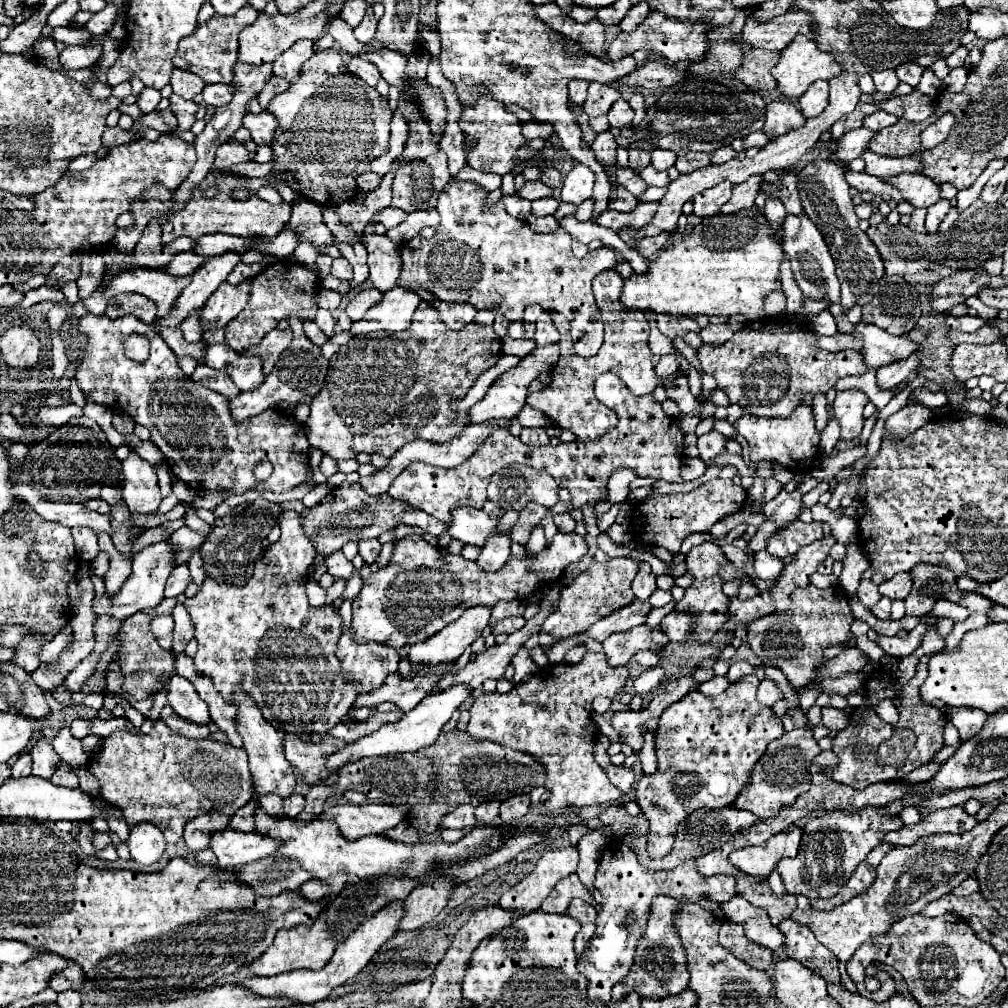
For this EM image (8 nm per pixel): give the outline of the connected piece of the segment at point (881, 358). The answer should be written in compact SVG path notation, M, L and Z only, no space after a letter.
M862 322L856 324L856 332L852 334L852 338L862 338L864 362L872 370L894 364L920 350L920 344L908 340L906 336L892 336L878 326Z

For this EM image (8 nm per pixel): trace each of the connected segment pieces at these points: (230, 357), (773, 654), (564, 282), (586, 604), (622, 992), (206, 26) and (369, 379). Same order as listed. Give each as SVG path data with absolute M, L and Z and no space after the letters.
M216 344L206 348L206 364L220 372L226 372L240 390L252 390L264 382L262 360L258 356L238 356L228 344Z
M810 584L806 588L794 590L792 610L768 614L768 618L760 618L760 622L752 622L752 626L746 626L748 646L762 660L762 664L780 668L788 676L790 684L800 690L814 678L816 664L826 662L822 652L828 646L840 644L850 636L854 616L849 606L844 590L834 586L820 590Z
M452 180L444 192L440 192L436 210L442 218L440 226L436 228L436 234L430 240L424 240L420 236L412 238L402 248L402 274L398 284L412 288L420 286L432 292L438 300L444 302L468 302L478 310L494 310L502 314L508 322L522 320L524 308L530 304L540 304L546 312L560 312L570 322L570 328L574 330L574 342L580 346L574 346L578 356L594 356L604 338L604 324L600 320L600 310L596 308L594 294L592 294L592 280L604 272L614 268L616 264L616 252L602 246L598 250L590 250L584 258L576 258L570 248L568 232L558 228L550 234L536 234L530 230L530 226L514 216L510 216L504 210L502 202L486 204L488 192L472 182L458 182Z
M610 558L608 562L592 562L580 576L572 580L572 584L564 586L560 606L554 614L550 614L544 622L544 632L556 638L568 638L572 634L580 634L596 624L600 618L606 618L614 610L628 606L636 596L632 592L632 580L638 572L638 564L630 558Z
M656 896L652 900L646 930L636 948L636 962L632 964L632 970L628 972L624 982L618 982L614 986L612 1000L620 1000L632 990L638 992L642 998L664 998L668 994L680 994L688 986L690 974L686 970L684 946L672 926L672 914L676 912L678 904L680 904L678 900L668 898L668 896Z
M246 5L240 9L238 14L234 16L220 16L214 14L208 22L198 24L196 30L188 36L180 40L178 52L174 56L174 66L180 70L188 70L194 72L196 76L200 76L206 84L214 84L214 82L232 82L232 66L238 60L238 34L244 26L252 24L258 17L258 12L251 6Z
M422 300L414 312L410 327L404 332L404 340L398 340L386 332L374 336L354 336L330 358L328 378L320 394L310 402L310 418L306 422L308 442L318 446L334 460L356 458L360 452L392 458L396 450L416 438L444 444L470 424L468 412L452 410L450 400L462 400L478 376L498 364L500 356L502 340L494 334L492 326L478 326L470 322L458 332L450 330L440 320L438 310Z

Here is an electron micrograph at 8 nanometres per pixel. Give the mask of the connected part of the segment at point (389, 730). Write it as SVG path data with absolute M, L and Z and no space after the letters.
M450 686L448 690L440 690L440 694L426 696L414 710L404 712L404 718L400 718L398 722L386 724L380 730L376 730L376 732L372 732L372 734L352 742L352 744L348 744L340 752L328 756L326 766L336 770L336 768L342 768L344 764L360 760L364 756L386 756L386 754L400 754L400 752L404 754L404 752L416 752L420 748L430 746L432 742L436 742L436 738L440 736L442 726L452 718L454 710L458 710L472 692L474 690L470 686Z

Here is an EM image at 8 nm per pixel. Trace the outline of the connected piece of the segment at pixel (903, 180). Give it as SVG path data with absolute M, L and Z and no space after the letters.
M898 174L888 182L900 190L904 200L914 208L930 208L940 200L940 186L928 180L924 174Z

